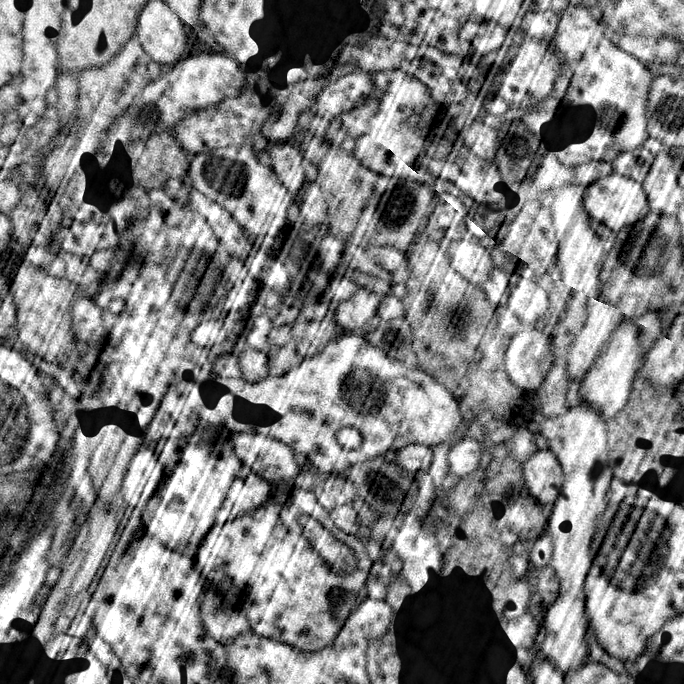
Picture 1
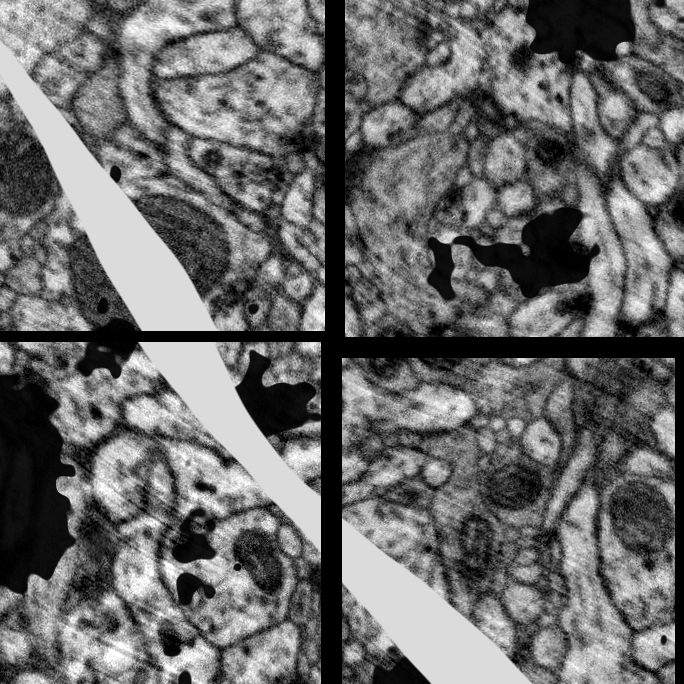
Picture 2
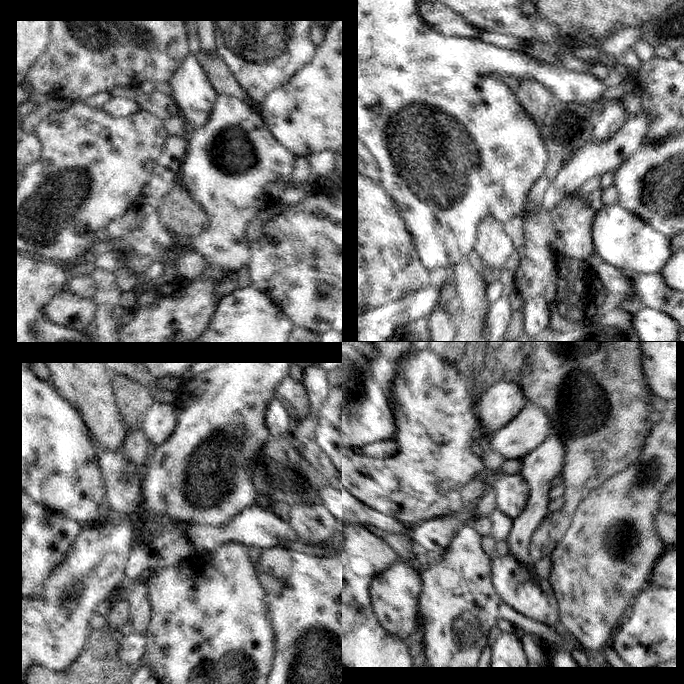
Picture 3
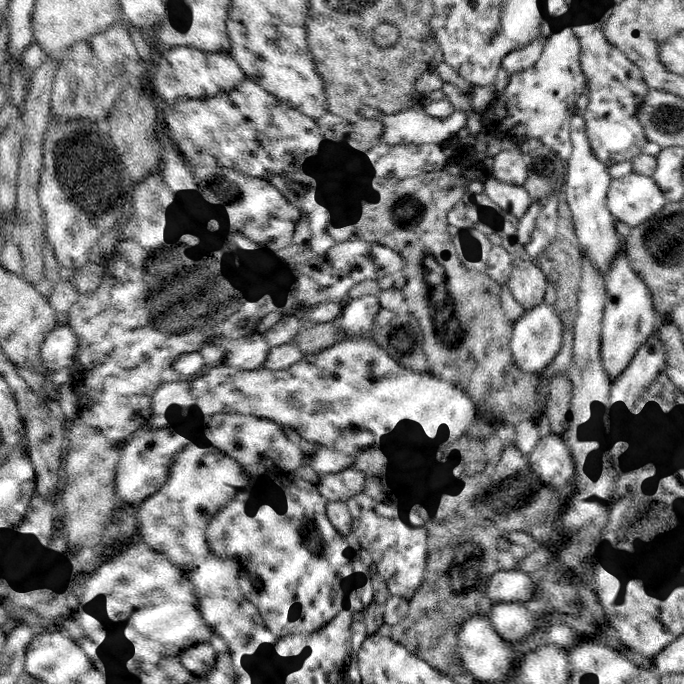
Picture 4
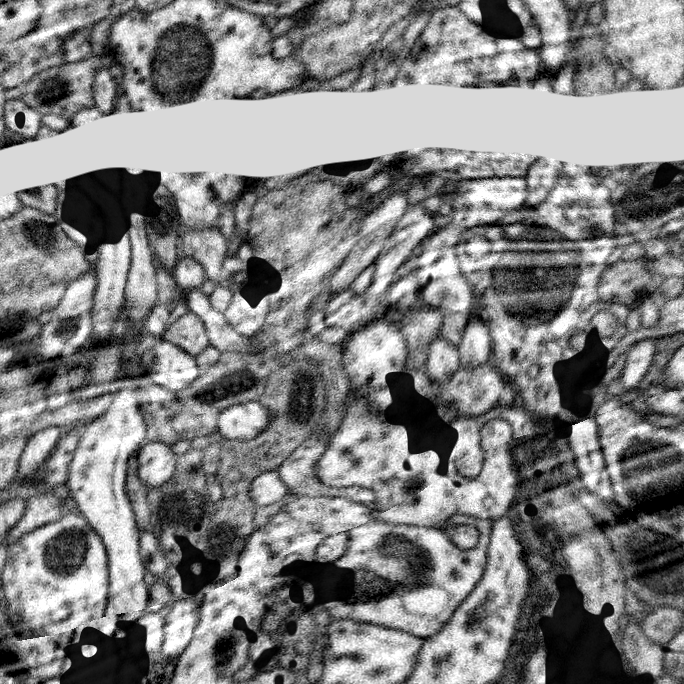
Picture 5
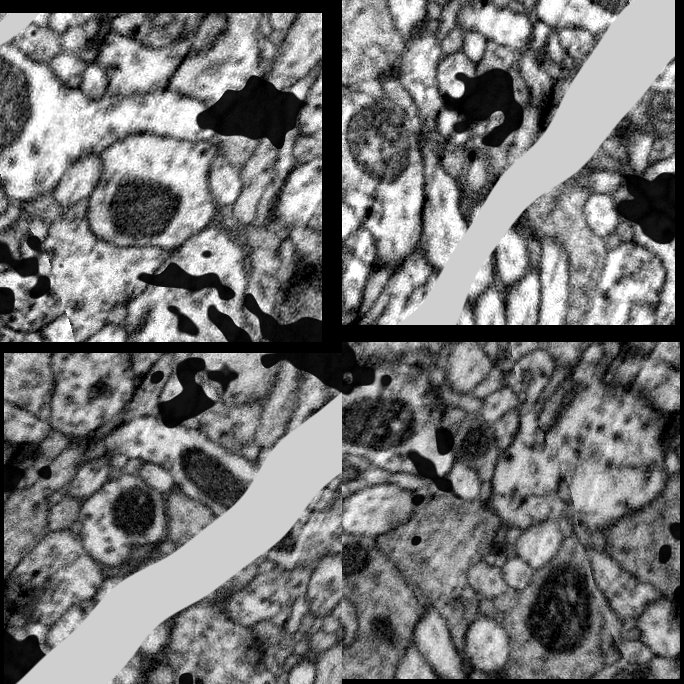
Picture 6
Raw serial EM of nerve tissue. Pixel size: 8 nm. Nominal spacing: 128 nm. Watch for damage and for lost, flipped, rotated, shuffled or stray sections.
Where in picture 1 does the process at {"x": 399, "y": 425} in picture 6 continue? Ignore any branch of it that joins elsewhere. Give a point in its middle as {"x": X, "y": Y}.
{"x": 606, "y": 115}

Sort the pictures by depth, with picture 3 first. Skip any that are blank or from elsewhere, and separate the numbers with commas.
3, 6, 1, 4, 2, 5

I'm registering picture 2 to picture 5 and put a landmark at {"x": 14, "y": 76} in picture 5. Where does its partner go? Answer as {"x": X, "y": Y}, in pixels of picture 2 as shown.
{"x": 669, "y": 68}

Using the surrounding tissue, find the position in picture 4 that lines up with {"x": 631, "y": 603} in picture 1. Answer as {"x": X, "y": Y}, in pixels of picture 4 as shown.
{"x": 650, "y": 611}

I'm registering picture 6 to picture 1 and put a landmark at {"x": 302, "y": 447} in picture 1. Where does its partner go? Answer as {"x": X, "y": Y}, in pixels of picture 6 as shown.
{"x": 50, "y": 167}

